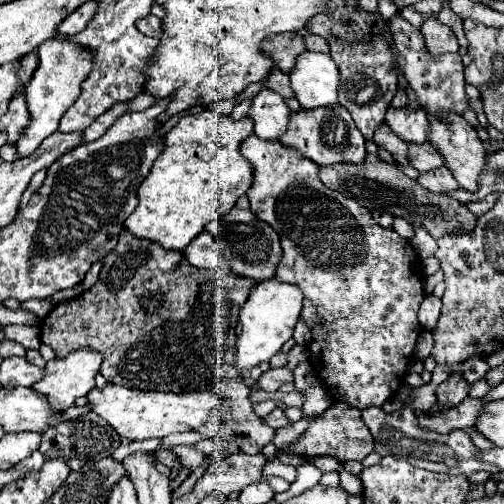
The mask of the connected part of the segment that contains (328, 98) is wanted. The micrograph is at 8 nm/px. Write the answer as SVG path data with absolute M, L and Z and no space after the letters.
M305 51L289 77L295 99L303 109L333 107L339 103L339 67L331 55Z

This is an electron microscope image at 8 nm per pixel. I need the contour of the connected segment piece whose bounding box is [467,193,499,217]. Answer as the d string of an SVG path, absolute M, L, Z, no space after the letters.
M491 193L491 195L487 195L485 199L481 199L481 201L471 201L471 203L467 203L467 209L469 211L473 211L473 215L475 217L481 217L483 213L487 213L493 205L495 205L495 201L497 201L497 193Z

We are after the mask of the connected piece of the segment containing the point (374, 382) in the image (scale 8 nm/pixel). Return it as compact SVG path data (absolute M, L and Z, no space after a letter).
M257 135L241 143L241 153L249 159L255 173L255 181L247 191L251 211L275 227L281 237L283 259L277 265L275 279L293 283L303 291L301 317L313 331L313 341L309 343L313 371L325 381L333 399L361 411L371 405L381 407L397 393L397 385L403 383L415 341L423 331L417 319L419 305L425 299L419 255L393 229L379 227L367 207L327 189L319 179L319 165L311 163L311 159L303 159L303 155L283 147L279 141L263 141Z

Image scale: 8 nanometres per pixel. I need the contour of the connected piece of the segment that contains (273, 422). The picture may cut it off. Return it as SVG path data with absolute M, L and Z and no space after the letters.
M278 407L275 408L272 413L267 415L267 417L264 417L263 420L267 423L267 425L274 429L292 424L292 422L284 415L283 410Z

